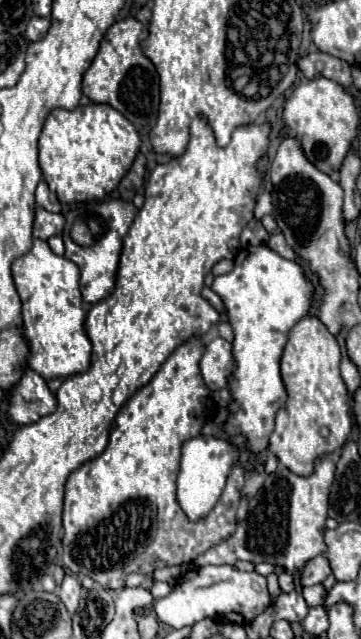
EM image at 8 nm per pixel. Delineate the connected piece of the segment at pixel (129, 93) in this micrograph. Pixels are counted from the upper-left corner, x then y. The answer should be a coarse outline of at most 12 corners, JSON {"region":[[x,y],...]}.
{"region":[[135,18],[107,30],[83,94],[151,130],[159,74]]}

